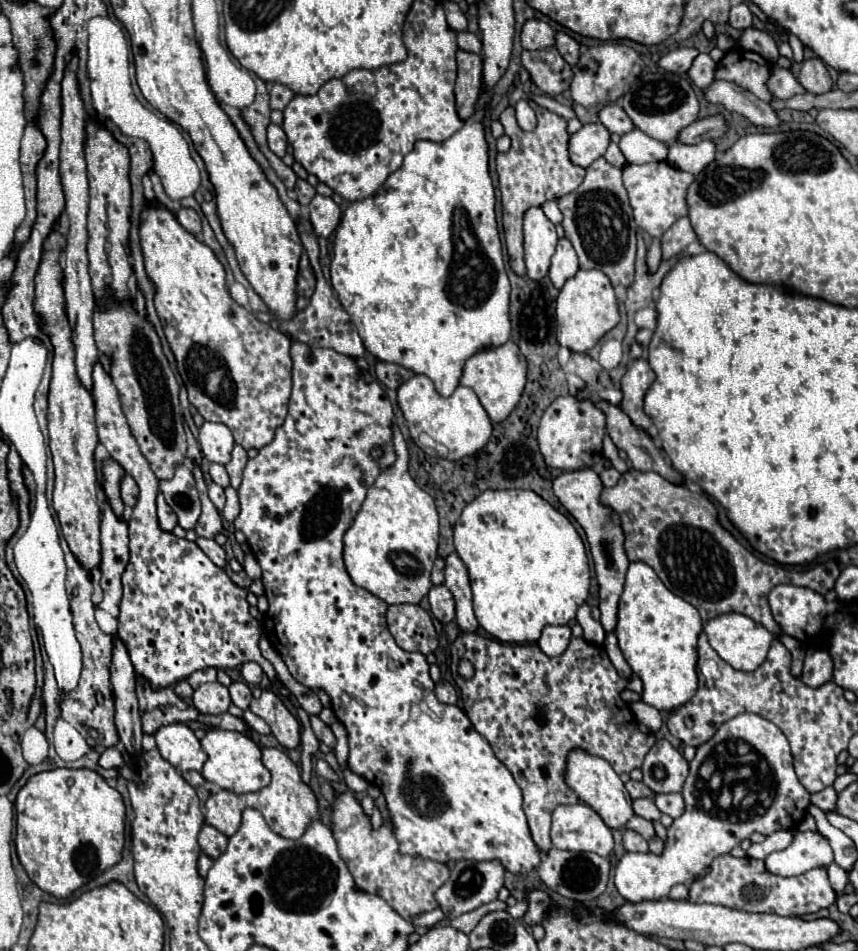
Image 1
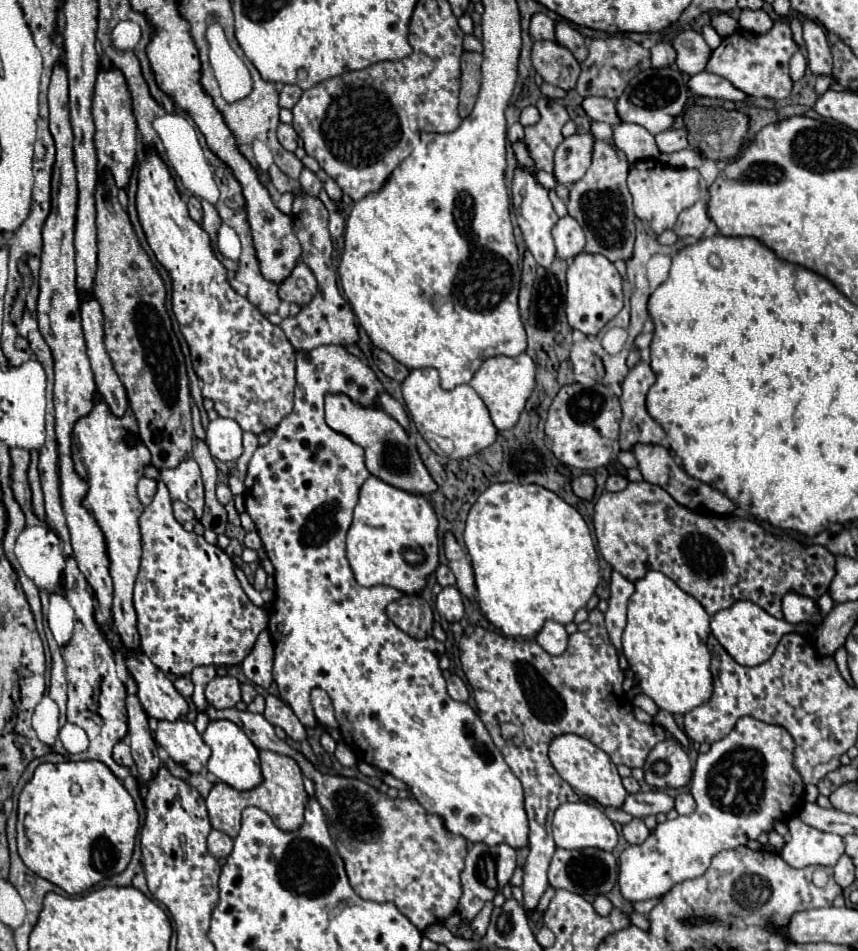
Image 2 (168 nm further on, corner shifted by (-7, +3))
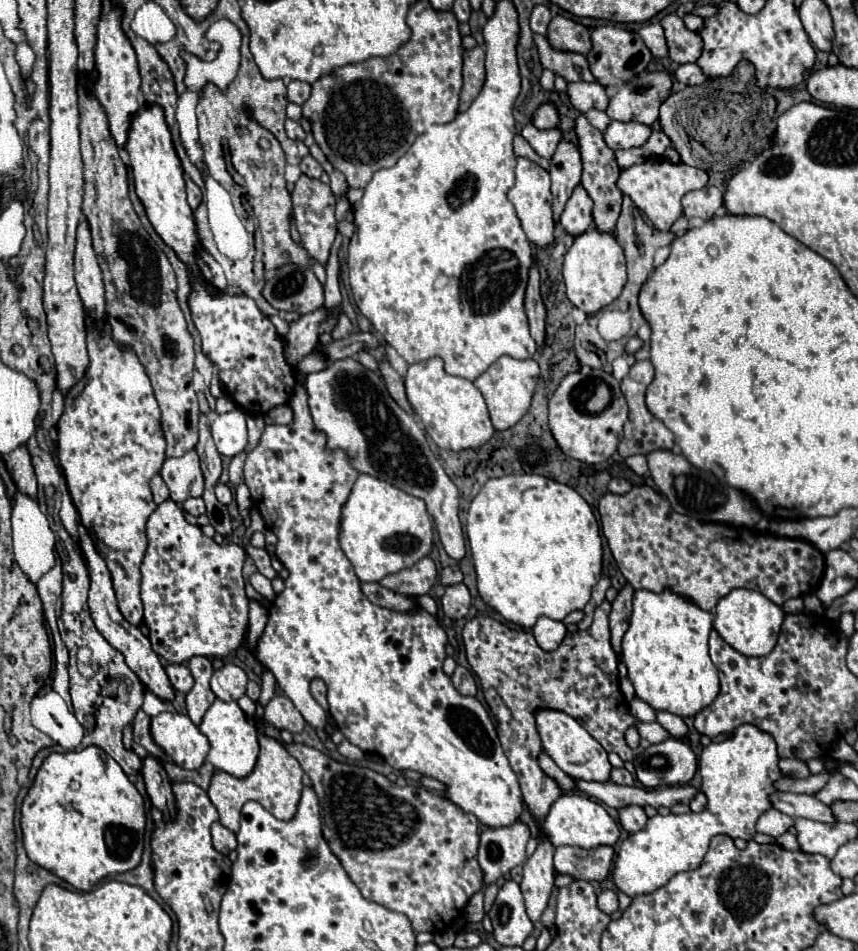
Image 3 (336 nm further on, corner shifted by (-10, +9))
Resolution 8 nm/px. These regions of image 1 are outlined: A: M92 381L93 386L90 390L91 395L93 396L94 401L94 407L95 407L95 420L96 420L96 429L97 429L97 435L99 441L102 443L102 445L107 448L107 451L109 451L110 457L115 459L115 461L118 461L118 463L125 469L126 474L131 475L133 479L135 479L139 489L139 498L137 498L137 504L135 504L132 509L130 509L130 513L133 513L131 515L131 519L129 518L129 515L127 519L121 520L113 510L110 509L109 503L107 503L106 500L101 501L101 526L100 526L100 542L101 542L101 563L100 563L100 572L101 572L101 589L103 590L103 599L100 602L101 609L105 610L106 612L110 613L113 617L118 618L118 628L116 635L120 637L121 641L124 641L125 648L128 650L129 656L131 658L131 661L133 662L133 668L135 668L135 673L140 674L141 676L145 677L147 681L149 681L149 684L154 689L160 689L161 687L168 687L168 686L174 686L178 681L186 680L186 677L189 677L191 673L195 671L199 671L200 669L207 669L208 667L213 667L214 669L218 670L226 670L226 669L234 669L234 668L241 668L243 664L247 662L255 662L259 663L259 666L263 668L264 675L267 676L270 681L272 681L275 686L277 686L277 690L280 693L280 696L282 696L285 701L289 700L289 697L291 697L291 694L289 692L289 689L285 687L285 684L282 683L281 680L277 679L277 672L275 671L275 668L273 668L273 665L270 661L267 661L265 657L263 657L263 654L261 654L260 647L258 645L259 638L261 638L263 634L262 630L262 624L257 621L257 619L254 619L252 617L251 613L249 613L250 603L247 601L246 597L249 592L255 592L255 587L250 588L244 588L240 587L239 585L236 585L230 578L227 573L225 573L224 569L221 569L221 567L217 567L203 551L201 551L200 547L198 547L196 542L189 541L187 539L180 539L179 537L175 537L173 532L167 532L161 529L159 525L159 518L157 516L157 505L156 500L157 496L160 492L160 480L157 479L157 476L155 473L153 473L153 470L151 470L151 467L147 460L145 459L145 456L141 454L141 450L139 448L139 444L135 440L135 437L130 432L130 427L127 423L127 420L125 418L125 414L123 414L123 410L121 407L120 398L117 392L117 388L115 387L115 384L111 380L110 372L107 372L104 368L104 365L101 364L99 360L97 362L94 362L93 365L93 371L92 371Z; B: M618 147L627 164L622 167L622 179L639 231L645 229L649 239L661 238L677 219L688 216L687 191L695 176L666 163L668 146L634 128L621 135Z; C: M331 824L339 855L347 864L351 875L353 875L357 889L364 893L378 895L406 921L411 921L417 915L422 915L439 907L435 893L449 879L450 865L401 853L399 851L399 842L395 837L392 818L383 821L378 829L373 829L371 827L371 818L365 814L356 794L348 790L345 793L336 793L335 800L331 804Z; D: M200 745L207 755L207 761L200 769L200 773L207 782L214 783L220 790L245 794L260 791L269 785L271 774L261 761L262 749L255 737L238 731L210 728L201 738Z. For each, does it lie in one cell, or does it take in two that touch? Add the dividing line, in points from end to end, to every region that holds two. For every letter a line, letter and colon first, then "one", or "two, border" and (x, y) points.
A: two, border (127, 519), (129, 558), (121, 575), (121, 598), (119, 601), (118, 617)
B: two, border (665, 161), (652, 161), (643, 164), (627, 163)
C: one
D: one

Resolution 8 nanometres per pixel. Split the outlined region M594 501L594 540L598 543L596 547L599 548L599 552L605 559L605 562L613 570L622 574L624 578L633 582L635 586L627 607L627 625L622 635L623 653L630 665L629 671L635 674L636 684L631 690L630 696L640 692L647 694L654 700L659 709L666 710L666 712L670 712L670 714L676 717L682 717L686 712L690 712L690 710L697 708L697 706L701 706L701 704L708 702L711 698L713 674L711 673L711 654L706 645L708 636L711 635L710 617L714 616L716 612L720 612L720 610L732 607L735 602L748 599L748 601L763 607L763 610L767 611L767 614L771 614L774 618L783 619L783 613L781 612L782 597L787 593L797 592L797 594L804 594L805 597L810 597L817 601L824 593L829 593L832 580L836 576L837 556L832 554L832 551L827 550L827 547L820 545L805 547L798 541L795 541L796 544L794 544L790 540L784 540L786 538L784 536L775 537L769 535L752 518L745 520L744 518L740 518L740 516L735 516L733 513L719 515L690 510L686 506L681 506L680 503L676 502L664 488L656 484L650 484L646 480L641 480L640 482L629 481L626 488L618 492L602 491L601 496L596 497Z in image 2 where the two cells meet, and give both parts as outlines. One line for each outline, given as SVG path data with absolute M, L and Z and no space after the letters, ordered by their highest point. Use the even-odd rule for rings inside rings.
M646 480L629 481L626 488L618 492L602 491L601 496L594 501L594 540L597 541L596 547L605 562L613 570L633 583L648 570L657 570L673 580L683 592L696 598L711 617L720 610L732 607L735 602L748 599L763 607L767 614L783 619L782 597L797 592L817 601L824 593L829 593L836 576L837 556L827 550L827 547L805 547L798 541L794 544L790 540L784 540L784 536L769 535L752 518L745 520L733 513L719 515L690 510L676 502L664 488Z
M648 570L639 580L634 581L635 590L627 607L627 625L622 635L623 653L628 660L629 671L635 674L635 685L630 696L644 693L654 700L661 710L673 716L682 717L697 706L708 702L713 690L711 654L706 645L711 635L709 614L700 602L683 592L668 576Z

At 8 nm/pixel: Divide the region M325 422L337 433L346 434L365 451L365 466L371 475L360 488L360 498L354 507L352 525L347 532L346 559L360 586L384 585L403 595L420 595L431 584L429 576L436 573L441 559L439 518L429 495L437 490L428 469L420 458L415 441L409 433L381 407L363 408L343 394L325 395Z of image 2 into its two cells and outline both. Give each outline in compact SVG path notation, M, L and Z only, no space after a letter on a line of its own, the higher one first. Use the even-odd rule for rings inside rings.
M343 394L325 395L325 422L337 433L346 434L365 451L369 474L396 488L414 494L432 495L437 485L420 458L415 441L409 433L381 407L363 408Z
M371 475L360 488L360 498L354 507L352 525L347 532L346 559L360 586L384 585L403 595L420 595L431 584L429 576L436 573L441 559L439 518L429 495L406 492Z

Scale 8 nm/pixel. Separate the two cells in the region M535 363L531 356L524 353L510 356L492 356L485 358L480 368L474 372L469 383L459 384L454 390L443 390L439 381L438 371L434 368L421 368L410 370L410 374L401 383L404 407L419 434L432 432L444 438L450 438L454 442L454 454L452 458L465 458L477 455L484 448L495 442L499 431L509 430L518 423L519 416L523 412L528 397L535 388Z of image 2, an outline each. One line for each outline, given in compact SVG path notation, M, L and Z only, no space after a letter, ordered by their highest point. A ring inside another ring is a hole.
M524 353L510 356L492 356L485 358L480 368L474 372L469 386L476 390L490 412L492 422L499 431L509 430L518 423L528 397L535 388L535 363L531 356Z
M434 368L410 370L410 374L401 383L404 407L419 434L432 432L454 442L452 458L465 458L477 455L484 448L495 442L499 432L492 422L492 417L482 398L469 383L459 384L454 390L443 390L438 371Z

